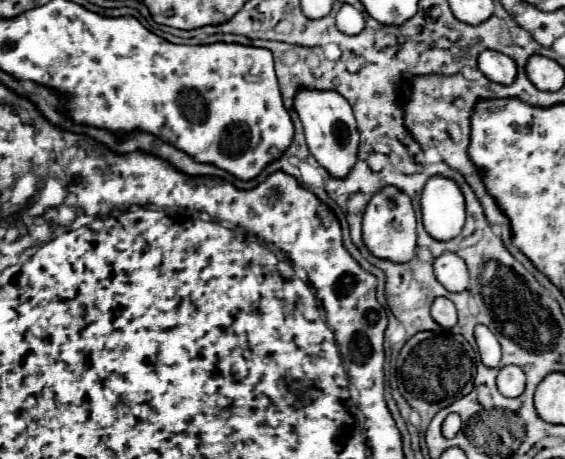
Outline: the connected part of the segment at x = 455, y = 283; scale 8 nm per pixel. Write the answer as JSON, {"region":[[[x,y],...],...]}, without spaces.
{"region":[[[442,253],[434,259],[434,275],[448,291],[464,291],[468,287],[468,267],[456,253]]]}

